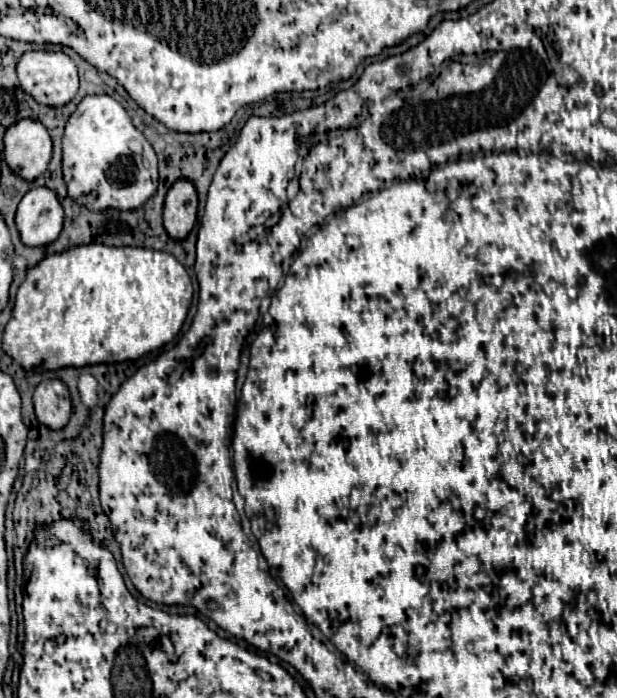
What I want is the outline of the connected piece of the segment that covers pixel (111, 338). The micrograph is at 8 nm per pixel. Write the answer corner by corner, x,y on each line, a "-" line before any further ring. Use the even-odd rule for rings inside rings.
97,243
71,247
69,251
47,255
27,271
27,277
17,291
11,321
5,327
3,349
23,369
85,367
139,359
145,353
163,347
179,333
191,297
191,279
171,253
143,247
107,247

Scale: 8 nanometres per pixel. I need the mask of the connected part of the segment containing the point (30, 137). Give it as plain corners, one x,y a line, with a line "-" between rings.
21,119
5,133
5,161
13,173
27,181
45,173
53,153
53,141
43,123

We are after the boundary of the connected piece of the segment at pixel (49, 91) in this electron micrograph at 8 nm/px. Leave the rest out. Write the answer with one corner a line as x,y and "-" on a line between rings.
27,51
19,59
17,75
19,75
19,87
27,95
31,95
37,103
43,103
49,107
61,107
61,105
69,103
79,89
77,65
63,51

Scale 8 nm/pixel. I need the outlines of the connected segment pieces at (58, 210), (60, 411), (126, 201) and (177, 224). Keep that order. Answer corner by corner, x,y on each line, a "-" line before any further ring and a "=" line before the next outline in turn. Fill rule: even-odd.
49,187
27,191
17,207
17,229
29,247
41,247
57,239
63,227
63,207
57,193
=
47,379
33,393
37,421
49,429
63,429
71,415
69,389
61,379
=
87,95
77,105
75,113
69,117
69,121
65,125
65,133
63,133
63,179
67,183
69,197
73,201
77,201
79,205
85,205
91,211
101,211
101,209
107,209
107,207
111,207
111,209
137,209
137,207
141,207
157,191
157,155
155,155
151,143
147,141
147,137
133,125
131,115
123,109
123,105
117,99
113,99
111,95
=
189,179
175,181
165,197
163,223
167,233
183,241
197,221
197,191

